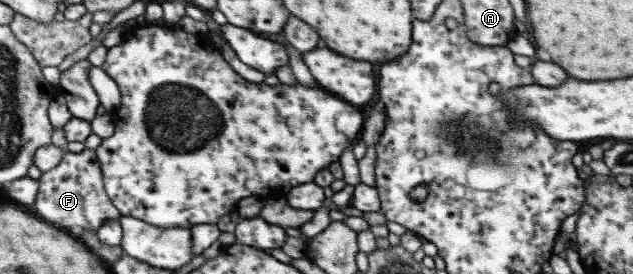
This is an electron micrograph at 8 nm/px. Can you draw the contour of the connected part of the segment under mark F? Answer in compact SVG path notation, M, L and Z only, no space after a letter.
M83 148L79 153L66 150L60 162L52 170L42 172L37 181L37 193L32 204L34 212L42 220L52 222L56 228L78 228L96 232L106 220L120 220L119 210L103 189L101 170L94 150Z

